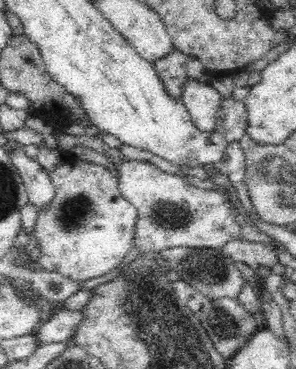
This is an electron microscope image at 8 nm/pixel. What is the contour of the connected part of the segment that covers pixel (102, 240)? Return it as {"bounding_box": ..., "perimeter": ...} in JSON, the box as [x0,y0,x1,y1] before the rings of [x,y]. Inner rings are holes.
{"bounding_box":[33,158,137,282],"perimeter":[[[68,158],[48,172],[54,195],[38,212],[33,237],[39,243],[37,264],[41,269],[56,272],[85,282],[114,270],[135,244],[137,209],[120,193],[118,178],[103,166],[85,160]]]}

